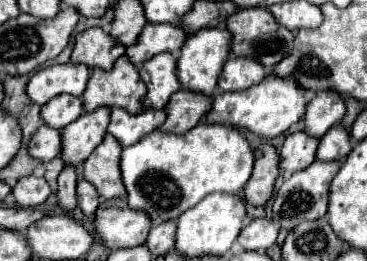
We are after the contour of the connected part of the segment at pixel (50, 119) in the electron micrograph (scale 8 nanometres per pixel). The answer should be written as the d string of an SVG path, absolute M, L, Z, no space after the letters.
M62 94L46 102L40 110L40 116L46 126L62 130L70 122L74 122L82 114L82 102L80 98L74 98L70 94Z

